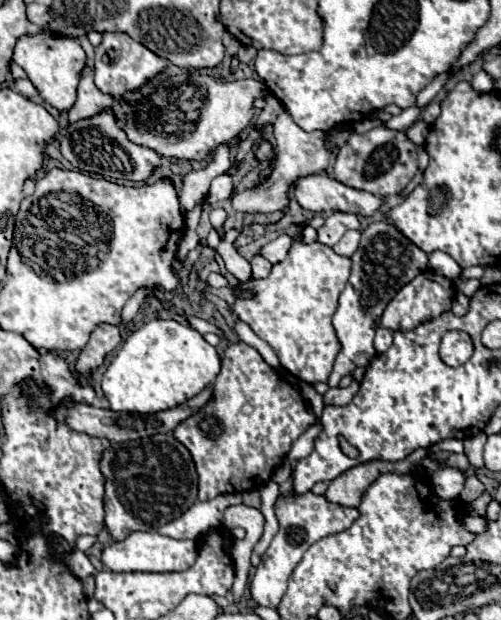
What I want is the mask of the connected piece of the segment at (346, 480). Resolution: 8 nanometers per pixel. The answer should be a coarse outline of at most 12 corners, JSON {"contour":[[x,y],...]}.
{"contour":[[416,449],[402,461],[368,461],[332,479],[326,499],[358,507],[382,475],[410,473],[426,455]]}

